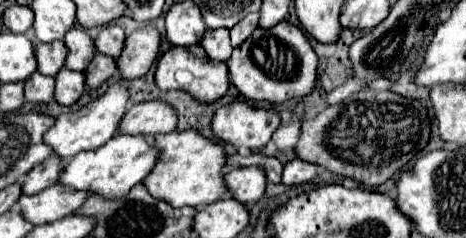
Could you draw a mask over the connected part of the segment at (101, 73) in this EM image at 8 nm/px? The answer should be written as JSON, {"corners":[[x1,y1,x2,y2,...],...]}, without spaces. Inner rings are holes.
{"corners":[[95,54,93,62,87,68,87,86,89,88,99,88,105,80,109,80,117,72,117,62,115,58,109,58,105,54]]}

